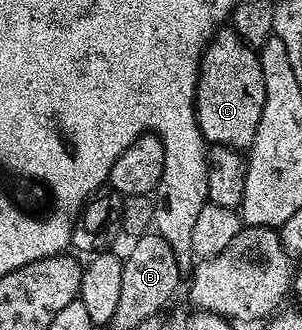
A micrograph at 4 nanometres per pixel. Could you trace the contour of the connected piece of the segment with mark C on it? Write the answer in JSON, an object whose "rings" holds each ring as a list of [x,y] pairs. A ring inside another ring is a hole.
{"rings":[[[233,28],[219,29],[203,51],[198,68],[198,94],[194,97],[194,114],[202,132],[202,140],[211,146],[223,145],[226,149],[235,151],[249,150],[250,144],[256,139],[256,127],[260,127],[260,115],[264,115],[265,90],[262,62],[255,50],[245,45]]]}

